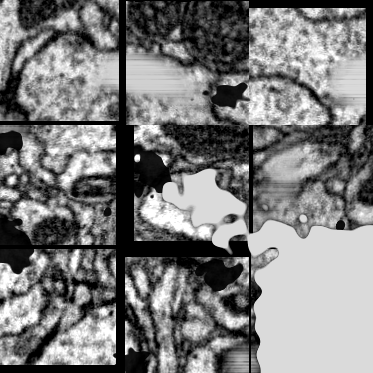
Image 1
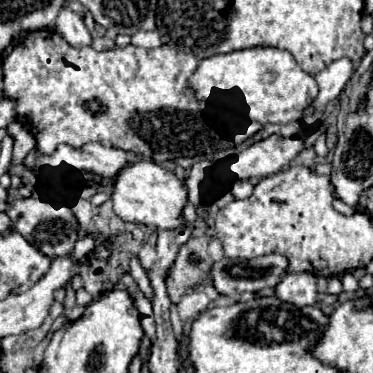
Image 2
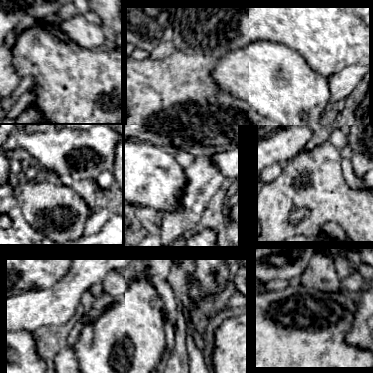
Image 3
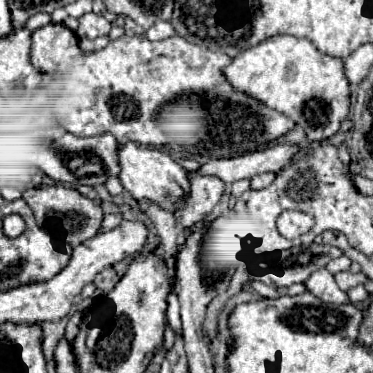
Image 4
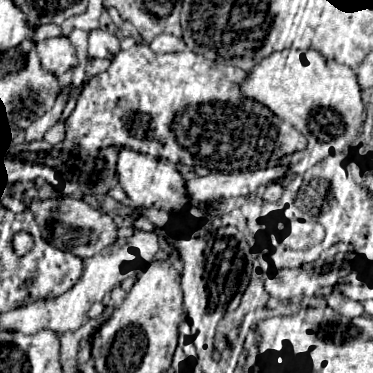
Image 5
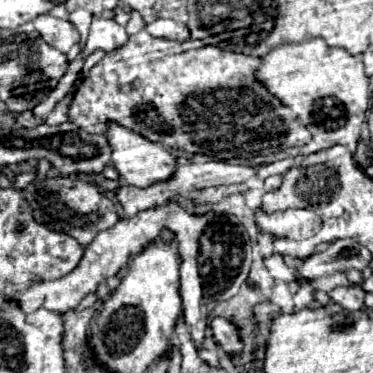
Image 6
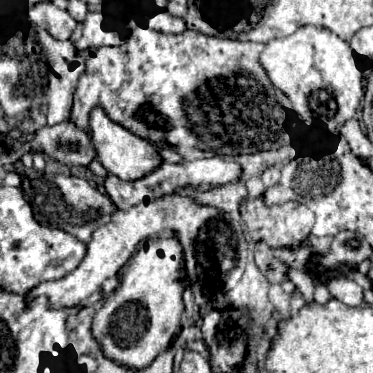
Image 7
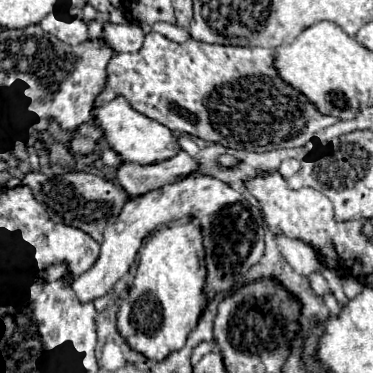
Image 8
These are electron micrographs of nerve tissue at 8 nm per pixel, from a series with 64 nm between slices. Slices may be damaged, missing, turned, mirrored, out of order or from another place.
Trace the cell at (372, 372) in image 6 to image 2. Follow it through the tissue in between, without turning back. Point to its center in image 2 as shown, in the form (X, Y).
(256, 355)

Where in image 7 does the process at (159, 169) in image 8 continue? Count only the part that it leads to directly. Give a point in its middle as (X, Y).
(167, 178)

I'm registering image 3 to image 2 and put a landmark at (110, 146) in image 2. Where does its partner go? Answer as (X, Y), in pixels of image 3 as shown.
(117, 129)

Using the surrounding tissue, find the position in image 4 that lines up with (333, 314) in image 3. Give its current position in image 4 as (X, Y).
(329, 322)

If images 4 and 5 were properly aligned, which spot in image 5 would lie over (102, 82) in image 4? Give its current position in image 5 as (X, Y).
(109, 97)

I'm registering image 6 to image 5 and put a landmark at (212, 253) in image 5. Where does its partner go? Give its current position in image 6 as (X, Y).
(208, 242)

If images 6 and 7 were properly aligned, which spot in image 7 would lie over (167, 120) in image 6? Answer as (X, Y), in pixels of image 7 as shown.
(158, 118)

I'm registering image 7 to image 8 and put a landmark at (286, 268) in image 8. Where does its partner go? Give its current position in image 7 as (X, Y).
(263, 281)

